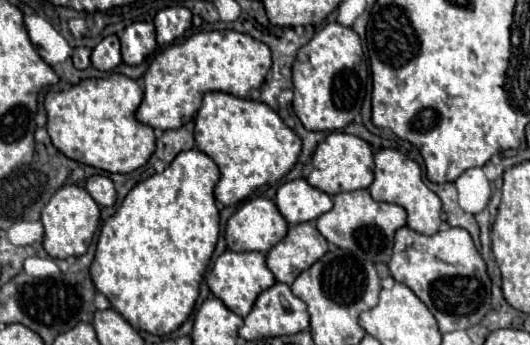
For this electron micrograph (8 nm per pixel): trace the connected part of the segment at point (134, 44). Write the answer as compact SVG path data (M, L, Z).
M133 22L123 30L120 38L123 48L123 62L129 66L141 64L147 56L157 50L155 42L155 26L152 22Z

